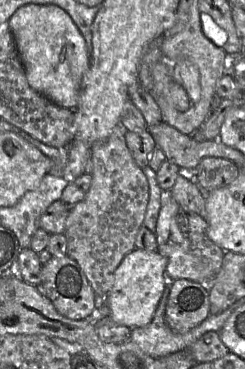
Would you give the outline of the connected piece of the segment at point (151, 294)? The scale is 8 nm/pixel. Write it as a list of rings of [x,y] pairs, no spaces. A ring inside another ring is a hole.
[[[135,248],[128,253],[116,268],[113,285],[107,294],[111,319],[131,329],[147,326],[153,319],[165,289],[164,272],[166,268],[167,259],[158,251]]]

